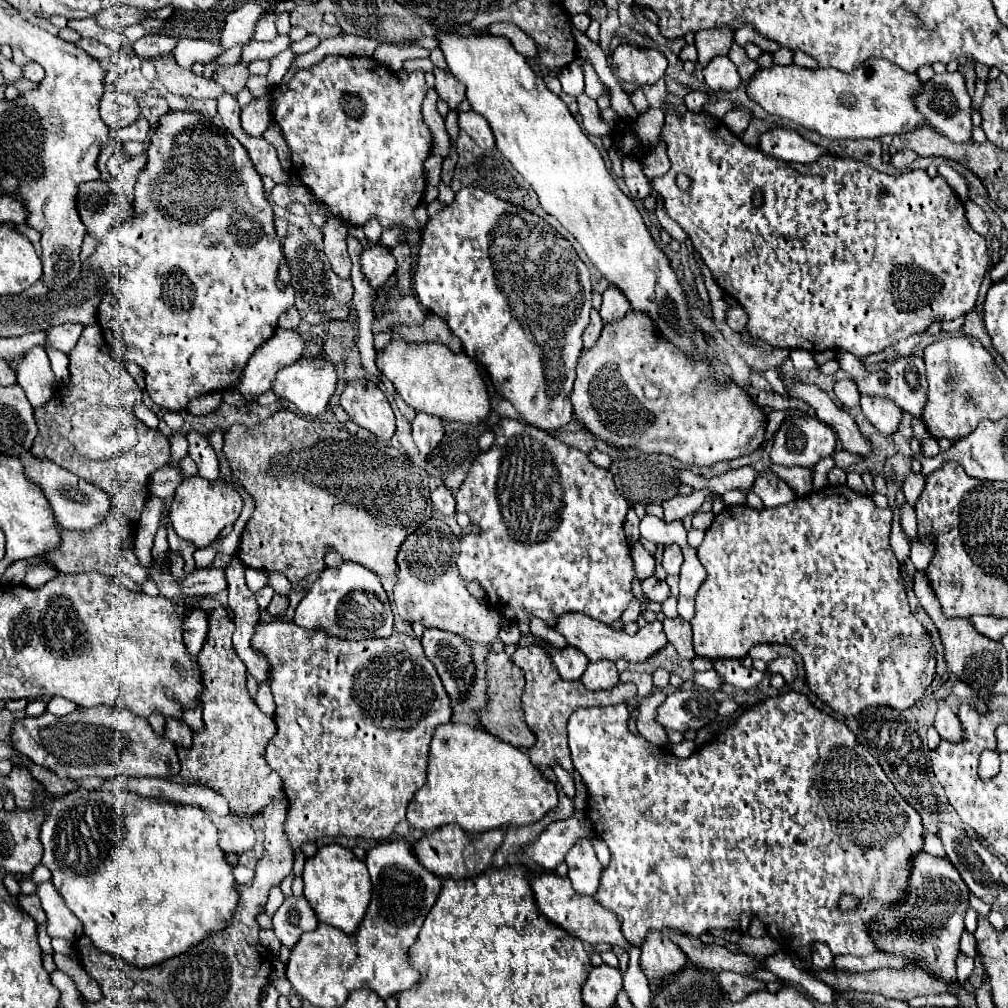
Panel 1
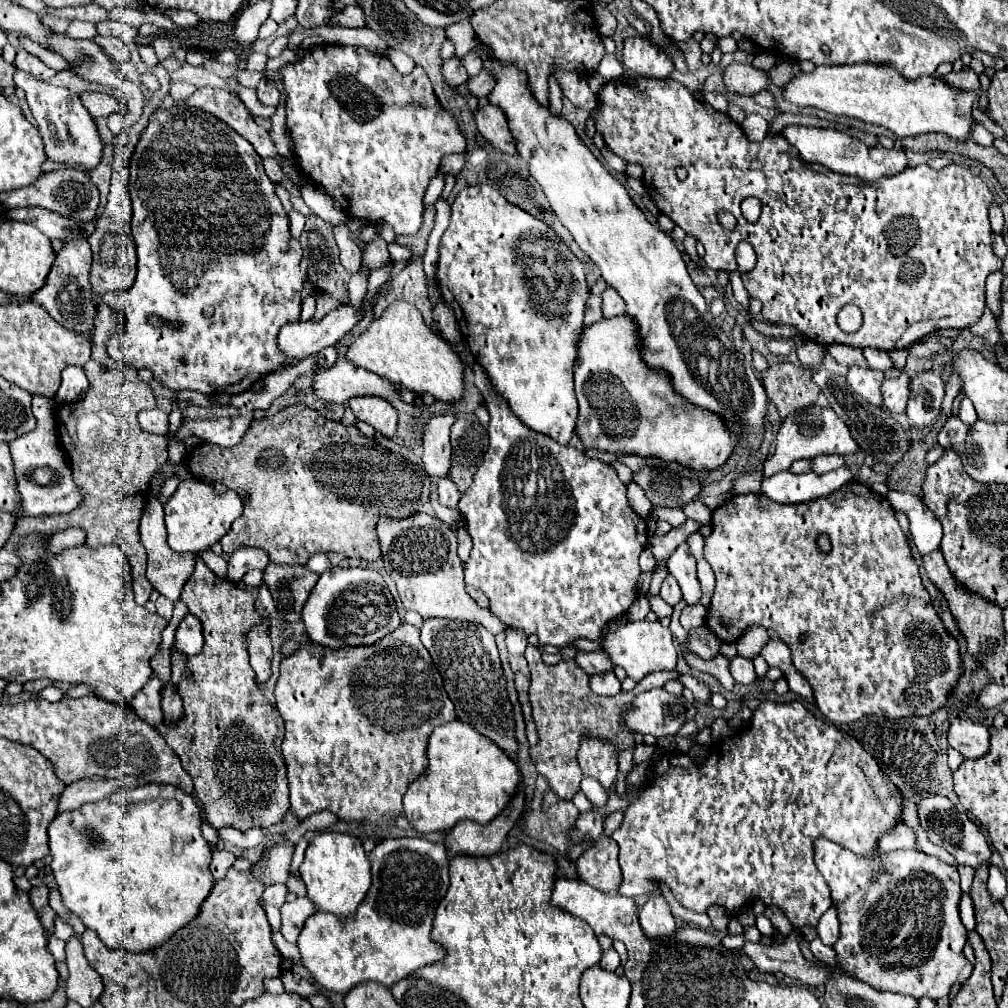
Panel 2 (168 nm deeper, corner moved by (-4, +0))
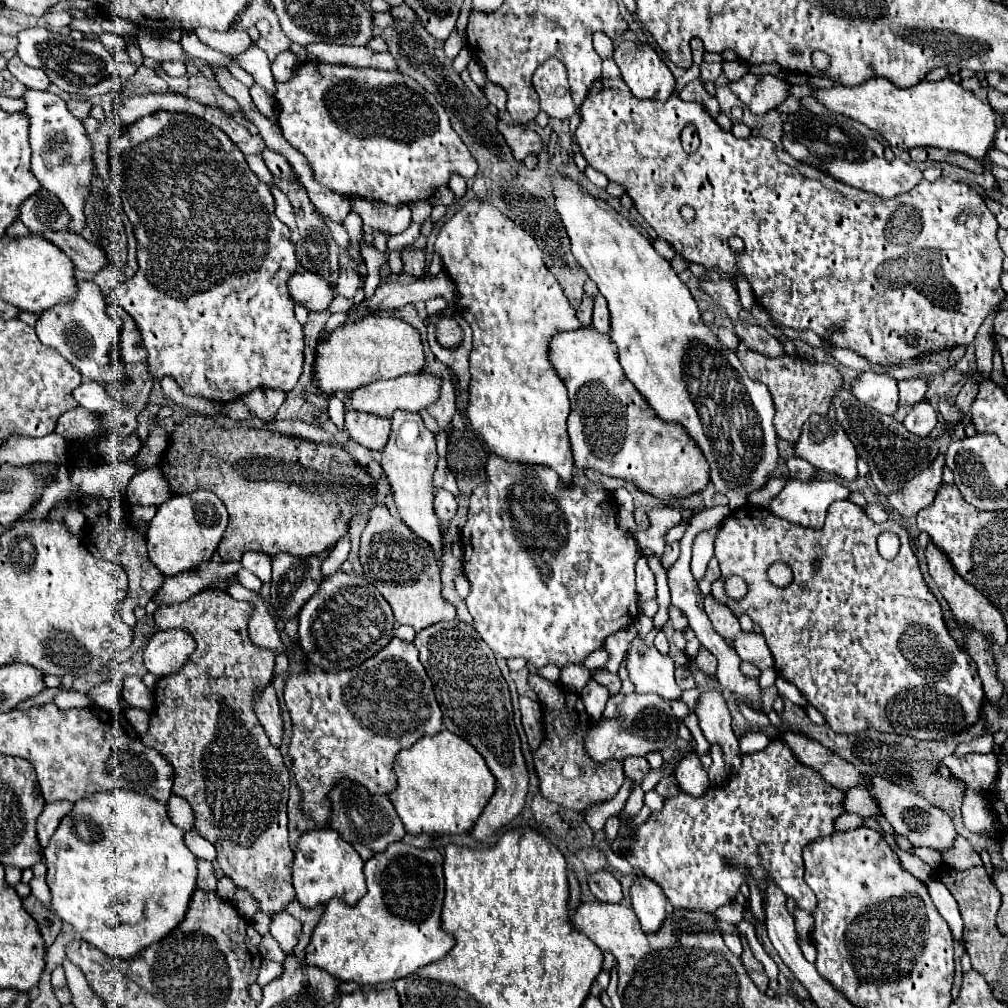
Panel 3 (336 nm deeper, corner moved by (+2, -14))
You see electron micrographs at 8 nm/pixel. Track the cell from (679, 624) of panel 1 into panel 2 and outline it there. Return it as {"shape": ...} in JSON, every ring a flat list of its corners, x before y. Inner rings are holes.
{"shape":[[704,625,704,627,698,627,698,629,692,629,688,633,688,643,686,647,690,651,694,651,696,655,700,655,702,659,714,659,718,655,718,649,720,649,720,641,716,641,716,637,712,637,710,629]]}

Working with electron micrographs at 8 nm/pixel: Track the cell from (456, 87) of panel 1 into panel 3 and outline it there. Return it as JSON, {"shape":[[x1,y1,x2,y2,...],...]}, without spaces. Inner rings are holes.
{"shape":[[486,81,486,85,482,87,482,93,488,99,488,103,498,107,498,111,506,111,506,91,502,91,502,87]]}

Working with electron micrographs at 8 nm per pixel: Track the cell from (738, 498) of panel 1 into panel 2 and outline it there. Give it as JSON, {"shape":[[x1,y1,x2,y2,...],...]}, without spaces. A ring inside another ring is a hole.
{"shape":[[840,467,824,475,816,475,812,471,802,475,780,471,762,481,762,493,766,493,776,503,808,503,816,497,826,497,828,493,834,493,852,479,854,475,848,467]]}

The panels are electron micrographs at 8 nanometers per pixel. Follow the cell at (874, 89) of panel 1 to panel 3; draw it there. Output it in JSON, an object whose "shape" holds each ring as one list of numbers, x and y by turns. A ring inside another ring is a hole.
{"shape":[[872,77,854,87,836,85,830,89,816,89,812,91,812,97,828,111,846,115,880,133,894,149,938,147,960,151,982,161,996,133,996,115,990,105,976,99,972,91,962,89,952,79,936,83,924,79,910,89,900,89,888,79]]}

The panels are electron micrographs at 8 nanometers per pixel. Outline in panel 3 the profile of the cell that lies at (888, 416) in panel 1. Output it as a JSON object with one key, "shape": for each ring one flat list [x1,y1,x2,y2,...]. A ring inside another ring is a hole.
{"shape":[[904,379,898,381,898,389,900,389,900,401,898,405,916,405,924,399,926,393,926,383,922,379]]}

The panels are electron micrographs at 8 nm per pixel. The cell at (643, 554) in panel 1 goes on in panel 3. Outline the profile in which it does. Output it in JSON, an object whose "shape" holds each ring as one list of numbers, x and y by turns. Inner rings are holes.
{"shape":[[640,557,636,563,636,587,638,587,638,599,640,603,656,597,656,583,654,573,650,571,646,557]]}

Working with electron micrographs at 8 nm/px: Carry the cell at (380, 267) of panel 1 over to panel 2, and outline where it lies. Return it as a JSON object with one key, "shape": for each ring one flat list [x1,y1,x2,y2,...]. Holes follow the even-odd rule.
{"shape":[[390,243,388,249,390,249,390,257,392,257,394,261,410,261,410,259,414,257,414,253,412,253,408,247,398,245,398,243]]}

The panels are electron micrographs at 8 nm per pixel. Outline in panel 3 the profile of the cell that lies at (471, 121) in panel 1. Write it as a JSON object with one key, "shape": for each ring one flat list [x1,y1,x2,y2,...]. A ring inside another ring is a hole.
{"shape":[[502,119,498,121,496,129,498,129,498,135,502,135,506,145,512,149,512,155,516,161,522,161,530,153,538,155,542,149,542,139,532,129,526,131,522,125,508,125]]}

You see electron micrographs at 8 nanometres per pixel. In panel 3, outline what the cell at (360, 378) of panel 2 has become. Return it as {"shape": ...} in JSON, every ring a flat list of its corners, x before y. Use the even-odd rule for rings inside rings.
{"shape":[[422,371,422,375,404,375,394,381,378,381,378,383,358,387,350,391,348,399,344,401,344,409,346,411,366,411,366,413,374,413,374,415,390,419,396,409,420,411,428,407,432,401,438,399,438,391,440,391,440,379,434,377,432,373]]}

